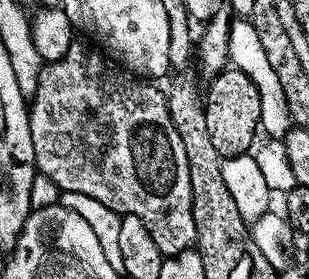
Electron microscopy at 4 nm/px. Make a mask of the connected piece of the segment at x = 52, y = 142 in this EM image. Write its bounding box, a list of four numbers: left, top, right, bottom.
[28,42,197,257]

